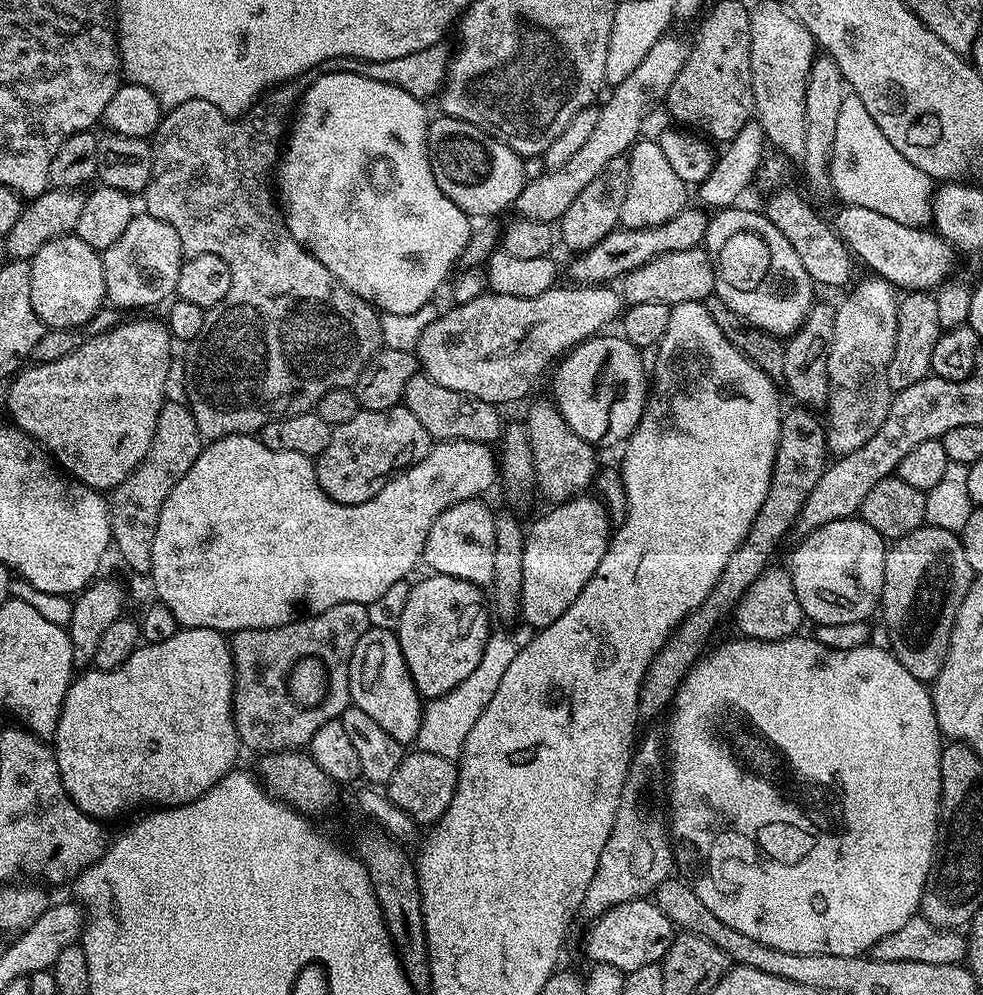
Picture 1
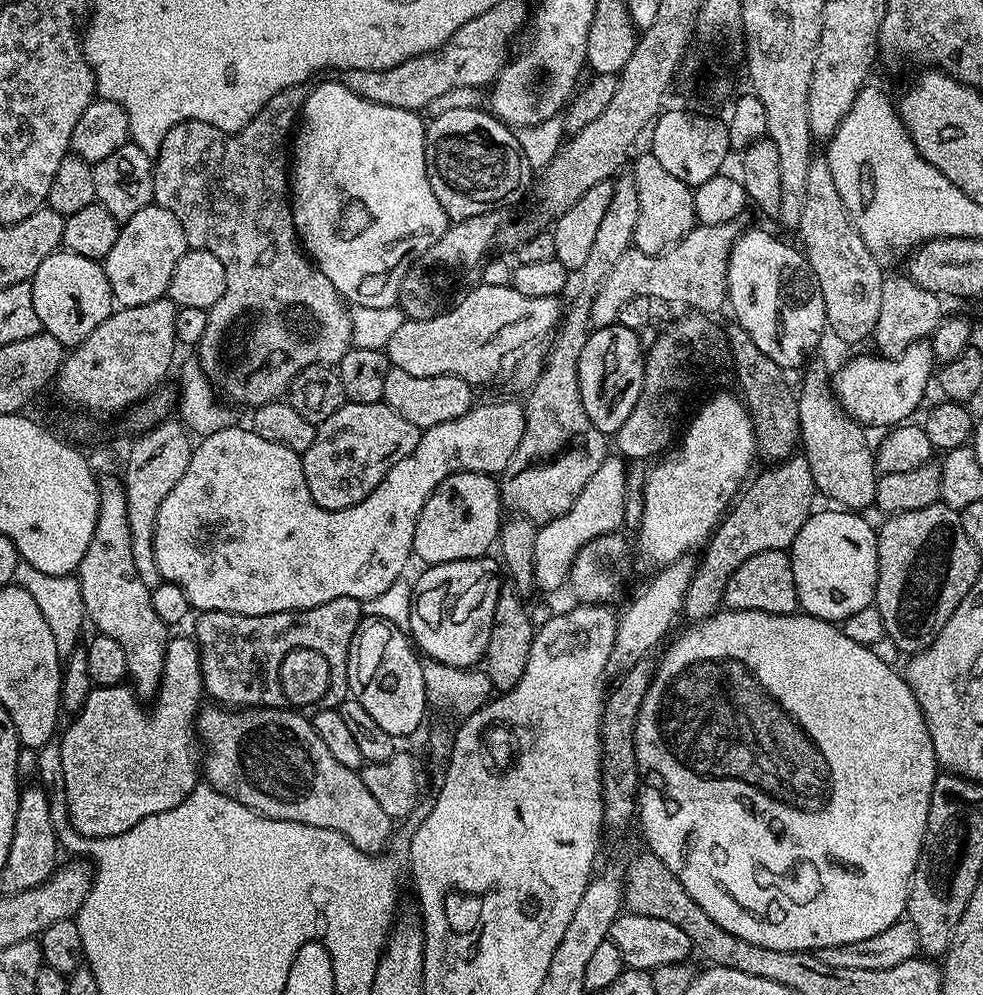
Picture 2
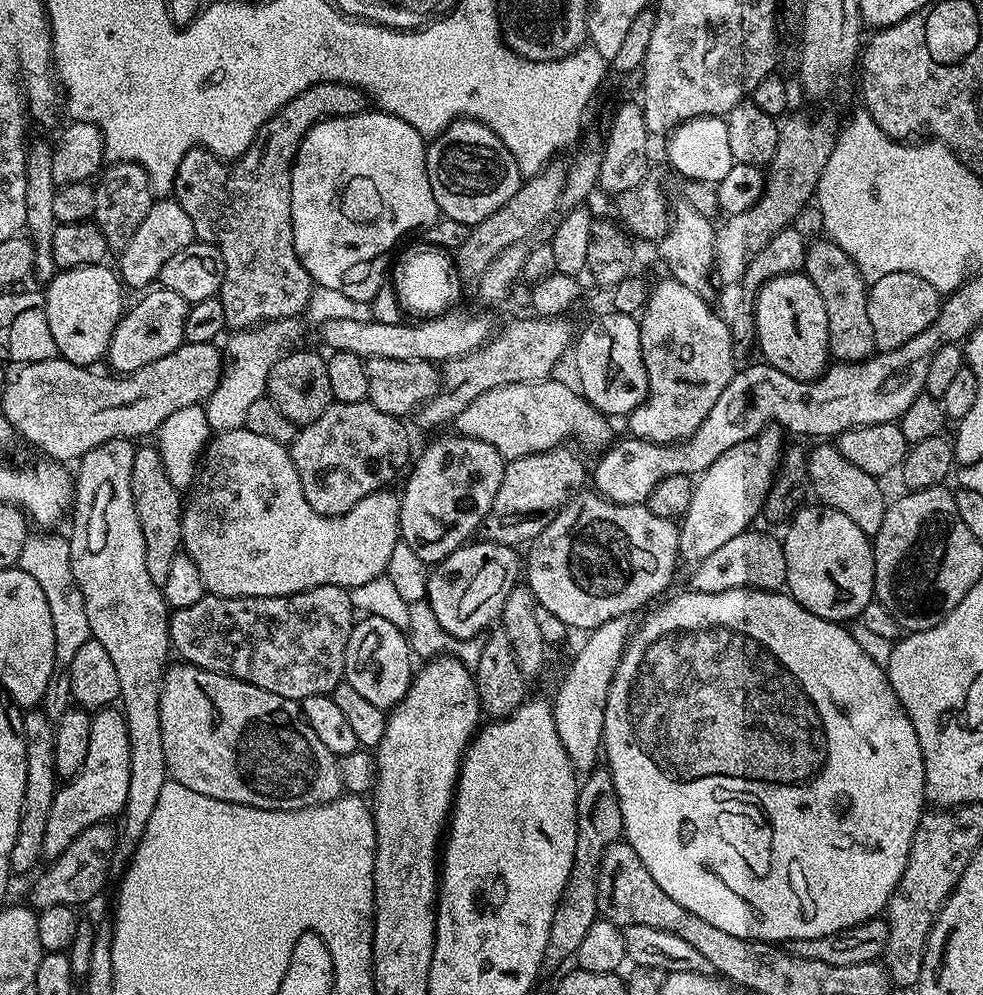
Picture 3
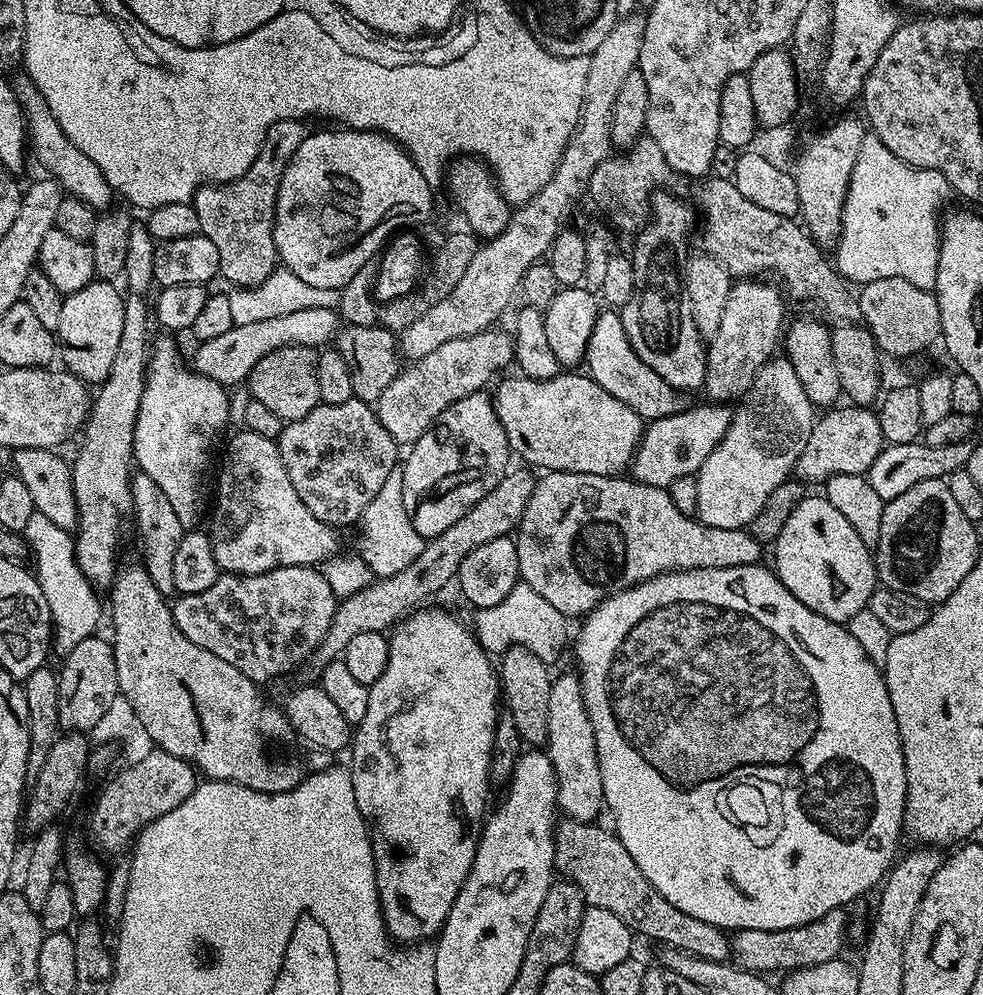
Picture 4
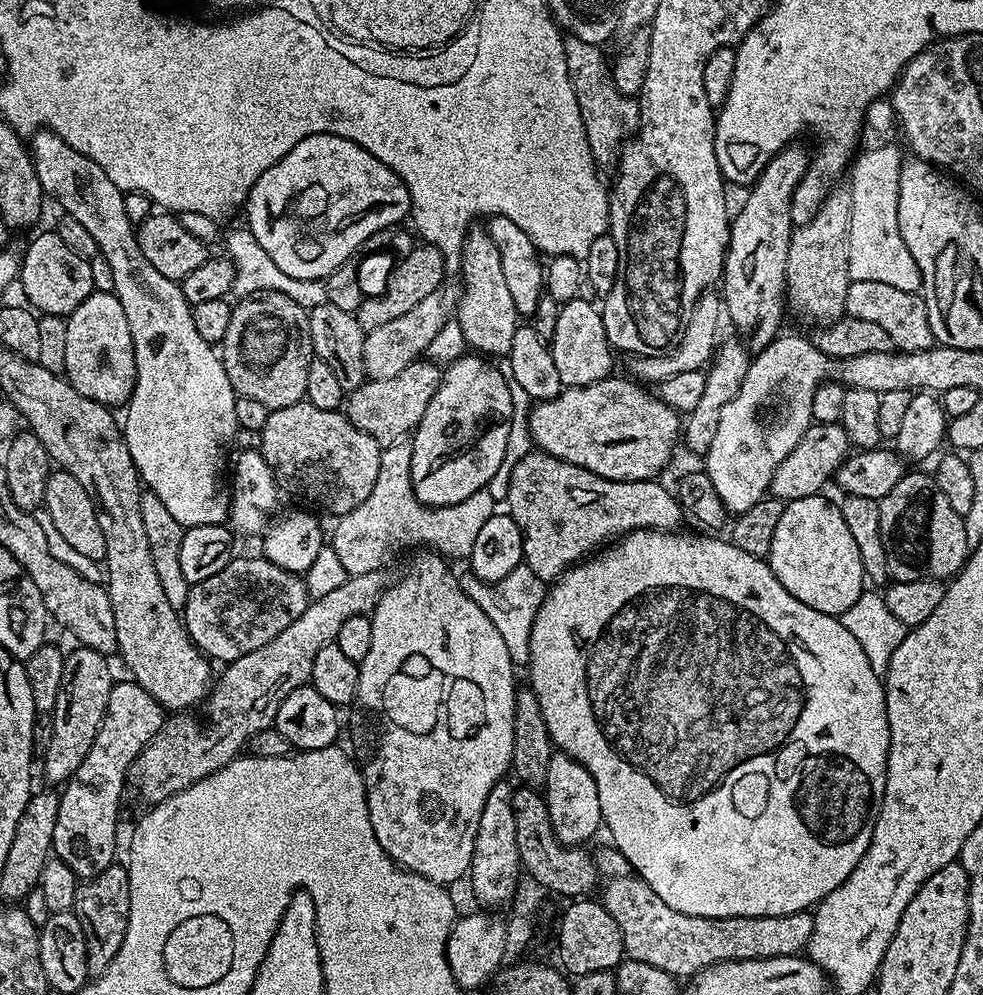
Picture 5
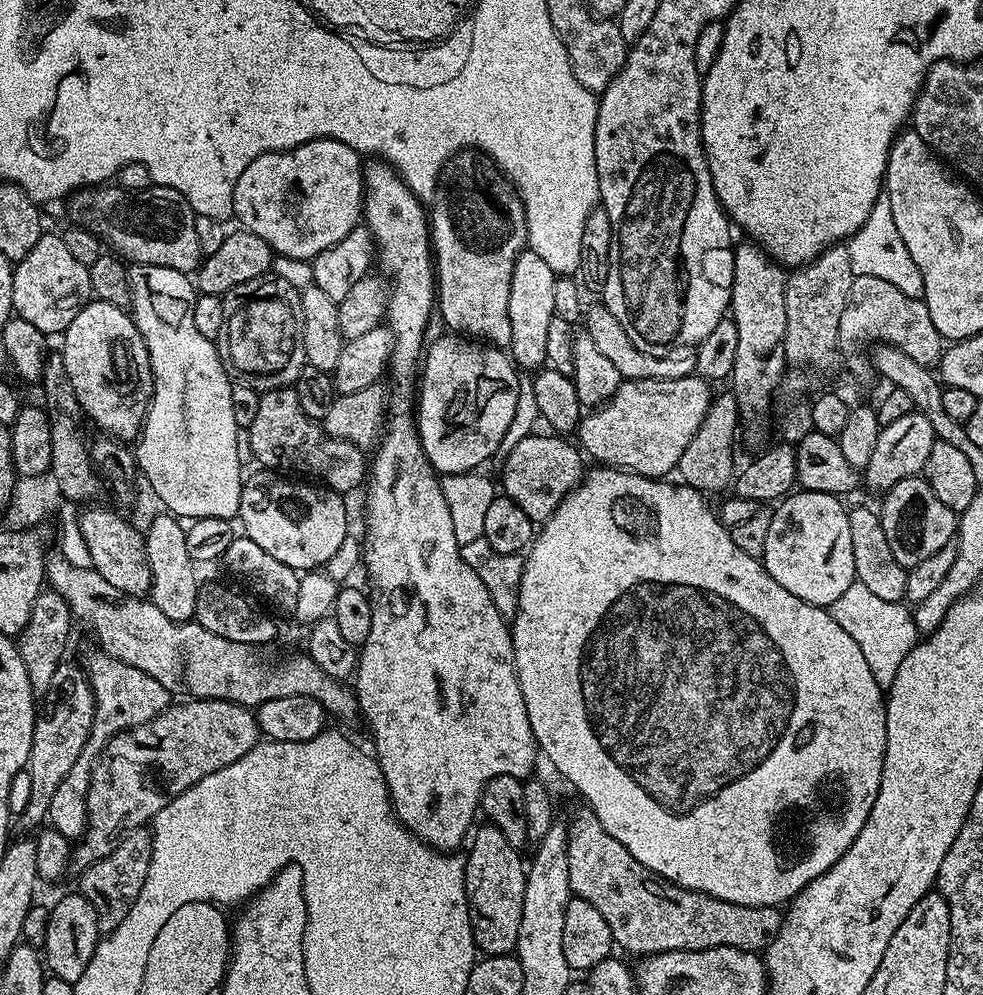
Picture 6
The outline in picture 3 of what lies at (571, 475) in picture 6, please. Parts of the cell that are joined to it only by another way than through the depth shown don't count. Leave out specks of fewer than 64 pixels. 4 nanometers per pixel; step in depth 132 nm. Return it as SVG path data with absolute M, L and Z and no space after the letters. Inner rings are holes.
M580 490L569 496L566 503L551 516L548 525L542 530L542 534L538 534L535 540L531 541L527 551L528 550L528 556L526 552L526 583L528 589L534 594L537 605L548 610L550 614L554 614L554 617L560 619L568 630L574 630L574 628L591 630L602 626L602 622L610 622L619 616L636 614L636 611L638 611L643 604L649 603L648 605L651 605L653 601L657 599L655 596L658 595L659 592L664 592L671 586L672 579L676 576L676 564L679 565L681 563L680 530L673 521L667 520L666 518L658 518L658 514L651 512L647 503L616 504L612 500L606 499L605 496L601 496L600 493L595 490ZM749 530L730 538L700 564L695 565L691 587L698 592L721 592L734 588L760 588L763 592L778 592L787 585L786 554L781 537L768 532Z

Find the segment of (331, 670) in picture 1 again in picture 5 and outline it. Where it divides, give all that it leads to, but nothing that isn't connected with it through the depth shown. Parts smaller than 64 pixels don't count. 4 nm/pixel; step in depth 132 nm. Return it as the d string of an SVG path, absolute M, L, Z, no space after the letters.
M260 554L237 555L206 582L189 587L182 623L188 637L205 656L213 661L231 662L278 638L290 622L302 618L309 603L308 588L297 573L287 572Z

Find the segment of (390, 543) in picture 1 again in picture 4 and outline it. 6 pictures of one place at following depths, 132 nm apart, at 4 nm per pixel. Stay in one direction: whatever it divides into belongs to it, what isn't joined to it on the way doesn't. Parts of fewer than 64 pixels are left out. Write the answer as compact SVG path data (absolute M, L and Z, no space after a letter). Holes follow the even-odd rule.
M568 370L549 380L530 380L516 374L513 380L495 385L496 413L506 430L508 447L533 469L599 476L623 473L632 463L645 421L626 402L618 402L614 394L606 394L591 376L576 374ZM240 430L224 452L224 461L220 464L220 477L217 478L216 484L214 480L214 498L215 494L216 509L212 512L212 528L209 527L207 533L212 539L214 558L221 573L249 576L269 572L282 566L299 564L320 566L337 555L337 529L314 518L314 514L306 510L306 502L298 498L298 490L294 490L294 485L290 483L286 466L282 466L282 458L276 448L275 440L262 438L262 434Z

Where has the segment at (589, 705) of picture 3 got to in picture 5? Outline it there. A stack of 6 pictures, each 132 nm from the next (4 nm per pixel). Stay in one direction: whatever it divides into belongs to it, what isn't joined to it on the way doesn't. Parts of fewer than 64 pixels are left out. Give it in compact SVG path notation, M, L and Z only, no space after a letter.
M559 750L553 751L542 795L548 804L550 820L561 844L584 846L596 831L601 831L602 806L598 802L596 779L592 777L590 770L586 770L586 766L579 764L572 756Z

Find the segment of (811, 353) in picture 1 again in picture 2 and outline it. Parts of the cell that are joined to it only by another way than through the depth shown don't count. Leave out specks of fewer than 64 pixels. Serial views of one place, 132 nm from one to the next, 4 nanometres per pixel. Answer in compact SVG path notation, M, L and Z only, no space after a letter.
M815 360L803 369L804 385L799 385L798 388L802 455L810 466L810 474L814 474L816 491L823 499L825 496L826 499L833 500L836 503L833 505L844 510L871 509L876 502L878 479L873 449L868 449L865 429L850 419L845 414L844 407L836 401L836 393L830 387L830 368L822 361Z

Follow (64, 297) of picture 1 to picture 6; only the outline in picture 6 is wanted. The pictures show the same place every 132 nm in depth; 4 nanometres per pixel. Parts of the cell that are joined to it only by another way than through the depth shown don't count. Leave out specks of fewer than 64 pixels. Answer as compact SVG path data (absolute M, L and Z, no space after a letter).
M93 299L85 304L78 318L70 322L68 329L62 334L62 340L66 374L70 374L70 382L74 382L74 394L79 411L85 417L88 415L101 428L99 431L103 435L121 442L135 441L139 437L144 413L147 412L152 399L152 367L142 334L136 329L131 315L123 307Z

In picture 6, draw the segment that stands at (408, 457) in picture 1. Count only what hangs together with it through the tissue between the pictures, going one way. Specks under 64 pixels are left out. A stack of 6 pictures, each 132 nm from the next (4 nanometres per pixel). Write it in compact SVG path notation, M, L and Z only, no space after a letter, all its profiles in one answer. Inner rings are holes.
M295 387L271 388L258 402L254 422L246 429L246 448L252 451L259 467L277 474L293 472L298 478L319 482L323 487L341 494L348 494L363 485L370 464L365 449L357 444L326 434L317 421L304 413L298 402ZM365 456L365 460L364 460Z

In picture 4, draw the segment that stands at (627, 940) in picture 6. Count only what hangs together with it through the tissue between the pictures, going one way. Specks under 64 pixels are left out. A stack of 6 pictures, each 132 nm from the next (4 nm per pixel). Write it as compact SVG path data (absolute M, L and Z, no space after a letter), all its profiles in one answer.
M842 908L830 910L820 920L810 922L806 926L798 926L790 930L746 930L739 929L730 940L730 956L739 967L746 972L755 972L757 974L769 974L768 972L780 972L787 974L805 968L806 966L822 966L822 962L830 962L841 955L844 948L844 935L848 932L848 915L849 913Z

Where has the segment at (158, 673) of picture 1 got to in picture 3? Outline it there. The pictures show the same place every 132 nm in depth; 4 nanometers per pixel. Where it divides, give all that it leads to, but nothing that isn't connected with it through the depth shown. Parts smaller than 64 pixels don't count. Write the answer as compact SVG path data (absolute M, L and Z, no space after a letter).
M116 706L101 708L92 718L90 747L86 750L82 770L57 787L54 806L50 806L50 819L46 822L46 834L42 837L43 855L49 861L57 860L82 830L111 821L111 816L119 817L126 806L126 790L130 790L130 742L124 714Z

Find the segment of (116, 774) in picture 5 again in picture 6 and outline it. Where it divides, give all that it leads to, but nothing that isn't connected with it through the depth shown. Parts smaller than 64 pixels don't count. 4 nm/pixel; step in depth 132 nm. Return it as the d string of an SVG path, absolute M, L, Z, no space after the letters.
M99 650L86 663L88 684L94 694L96 713L90 730L90 738L86 738L86 746L82 746L82 754L78 762L74 762L70 774L62 778L62 786L54 790L54 799L50 801L50 810L46 820L58 834L62 834L73 842L84 835L88 828L87 798L90 790L90 778L96 765L96 759L104 753L104 747L116 737L119 732L126 732L129 728L137 728L150 722L159 712L165 712L173 703L172 693L162 686L150 674L122 662L118 658L108 656Z

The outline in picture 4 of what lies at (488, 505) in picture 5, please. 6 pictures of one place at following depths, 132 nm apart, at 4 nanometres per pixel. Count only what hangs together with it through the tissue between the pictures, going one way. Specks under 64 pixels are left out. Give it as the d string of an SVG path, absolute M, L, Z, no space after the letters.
M396 467L390 472L385 485L371 499L370 505L363 512L358 524L360 540L356 549L357 553L371 568L373 575L378 578L393 576L404 570L406 566L410 566L421 554L426 543L414 529L413 520L409 518L409 512L405 508L402 494L403 477L404 471L401 467Z

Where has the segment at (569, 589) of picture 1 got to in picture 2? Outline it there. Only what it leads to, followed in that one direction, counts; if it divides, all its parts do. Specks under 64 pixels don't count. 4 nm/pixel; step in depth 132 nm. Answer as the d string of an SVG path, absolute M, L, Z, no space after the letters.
M612 454L604 459L602 466L594 470L590 482L582 486L582 494L574 498L574 506L558 518L541 524L536 529L534 542L535 587L544 592L556 592L568 583L568 572L582 546L599 536L615 533L624 523L624 499L628 489L628 469L619 455Z

